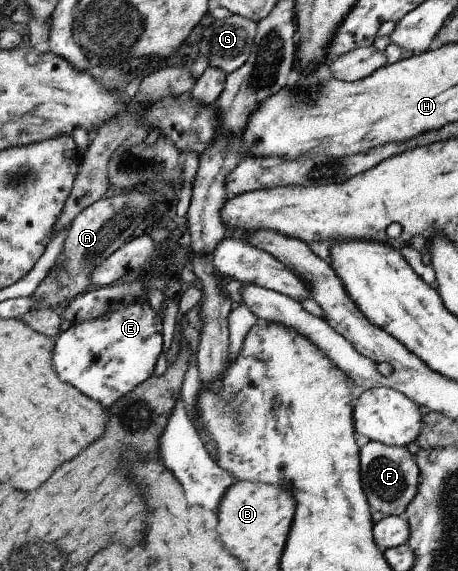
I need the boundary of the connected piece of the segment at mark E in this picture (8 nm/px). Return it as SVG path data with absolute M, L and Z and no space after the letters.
M112 301L102 316L73 322L54 339L51 363L61 381L73 385L78 392L95 400L101 407L112 407L121 396L132 391L154 373L154 365L161 353L161 319L147 301Z

